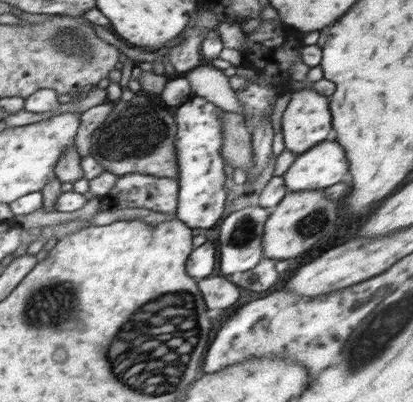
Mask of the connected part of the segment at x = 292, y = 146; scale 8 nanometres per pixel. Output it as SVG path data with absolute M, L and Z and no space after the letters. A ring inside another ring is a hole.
M310 86L292 92L281 116L283 146L288 151L302 154L326 139L330 131L329 104L326 96Z

